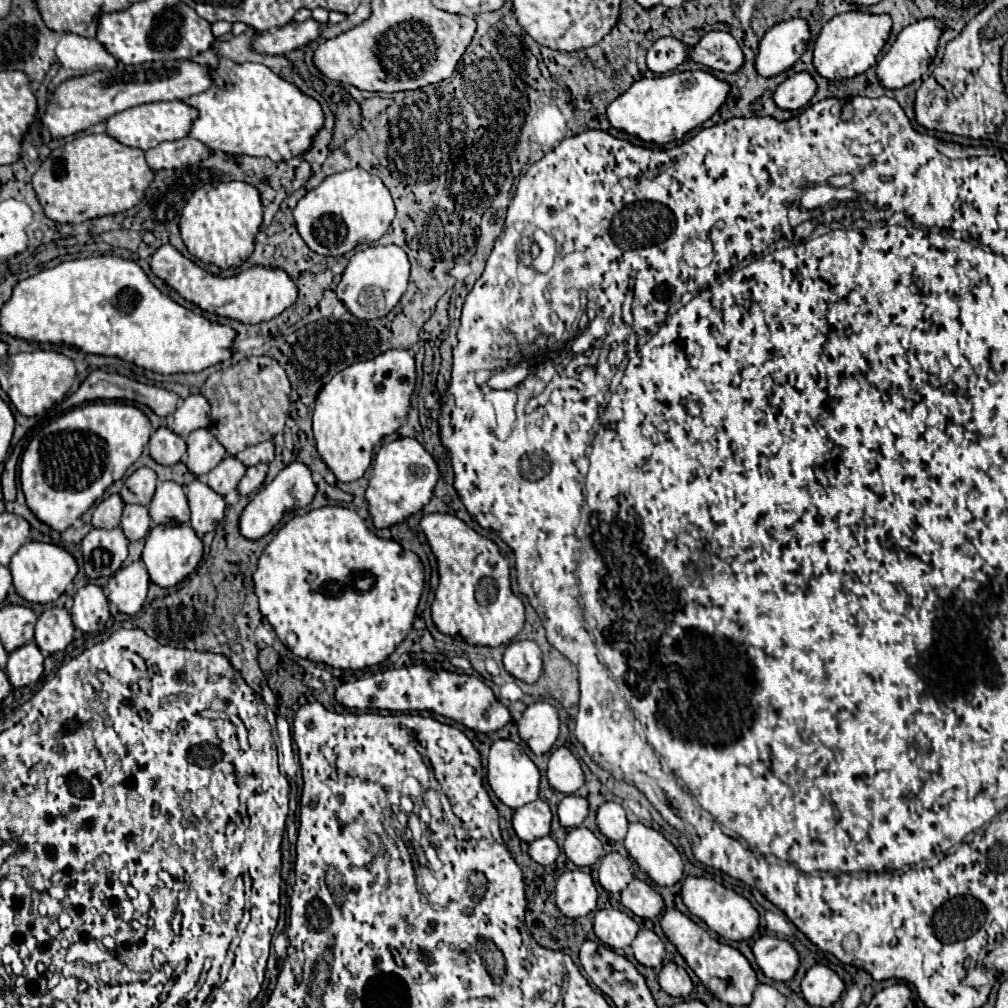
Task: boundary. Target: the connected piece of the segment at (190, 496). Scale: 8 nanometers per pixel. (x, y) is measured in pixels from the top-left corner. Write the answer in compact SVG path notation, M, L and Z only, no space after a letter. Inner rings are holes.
M197 478L185 486L185 492L191 508L189 524L197 532L197 536L203 538L207 532L213 532L221 522L225 512L225 500Z

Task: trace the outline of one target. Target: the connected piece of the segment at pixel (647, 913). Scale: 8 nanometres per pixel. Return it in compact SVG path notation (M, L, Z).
M633 880L623 892L621 902L639 918L655 918L663 910L663 898L653 886L643 880Z

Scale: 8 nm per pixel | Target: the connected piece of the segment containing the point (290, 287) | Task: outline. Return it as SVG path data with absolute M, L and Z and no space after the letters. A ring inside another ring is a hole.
M171 244L159 246L153 252L149 266L157 278L165 280L165 284L171 286L173 290L177 290L181 294L181 298L185 298L187 302L199 306L205 312L211 312L211 314L217 314L223 318L233 318L243 324L259 324L259 322L271 320L297 300L297 286L289 278L289 274L283 270L253 266L253 268L249 268L241 274L235 274L231 278L221 278L221 276L213 276L213 274L205 272L195 262L187 260Z

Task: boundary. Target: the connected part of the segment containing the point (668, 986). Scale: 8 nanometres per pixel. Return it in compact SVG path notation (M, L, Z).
M665 964L663 966L663 970L659 974L659 984L667 994L681 996L681 998L687 998L693 990L693 982L691 982L687 970L677 966L677 964Z

